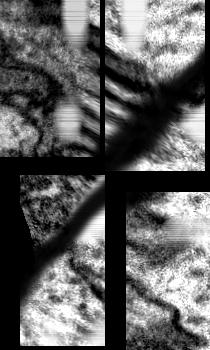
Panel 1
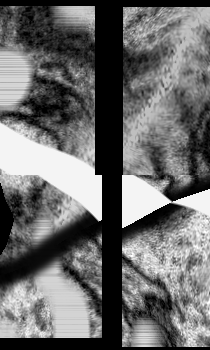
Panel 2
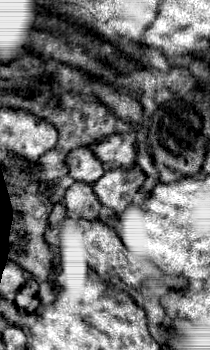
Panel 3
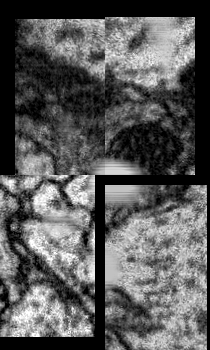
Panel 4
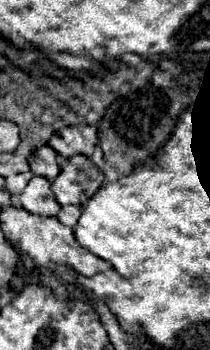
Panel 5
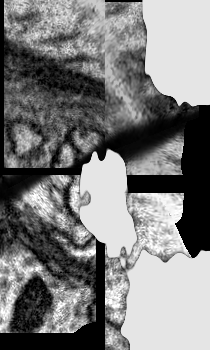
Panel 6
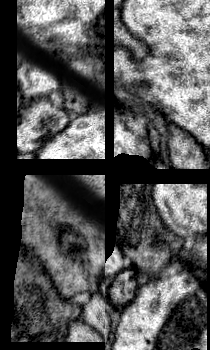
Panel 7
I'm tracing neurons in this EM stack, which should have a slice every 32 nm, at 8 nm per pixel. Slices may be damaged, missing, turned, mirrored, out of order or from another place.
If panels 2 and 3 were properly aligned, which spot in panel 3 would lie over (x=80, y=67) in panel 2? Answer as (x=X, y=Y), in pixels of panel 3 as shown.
(x=82, y=40)

